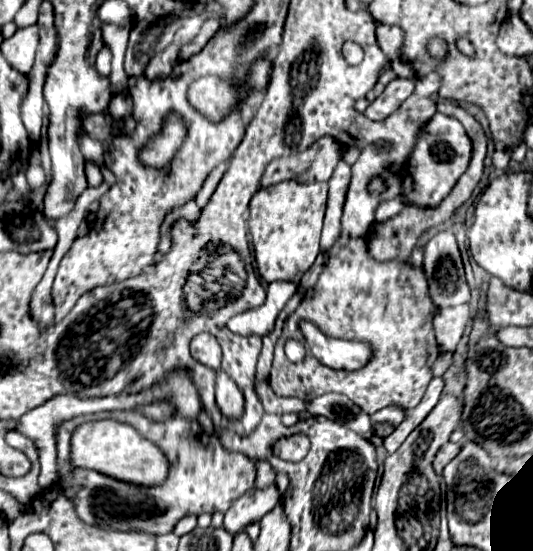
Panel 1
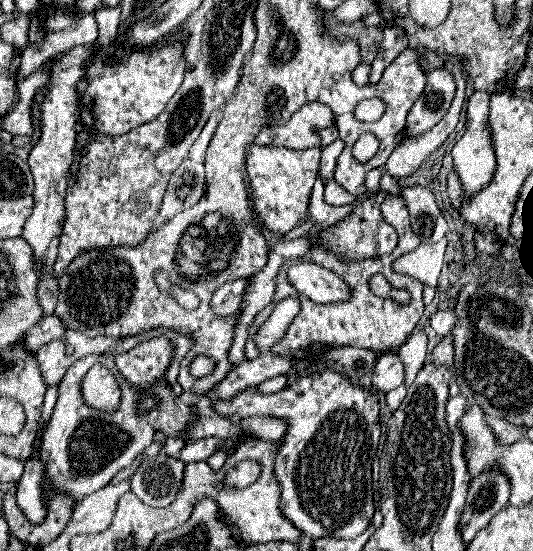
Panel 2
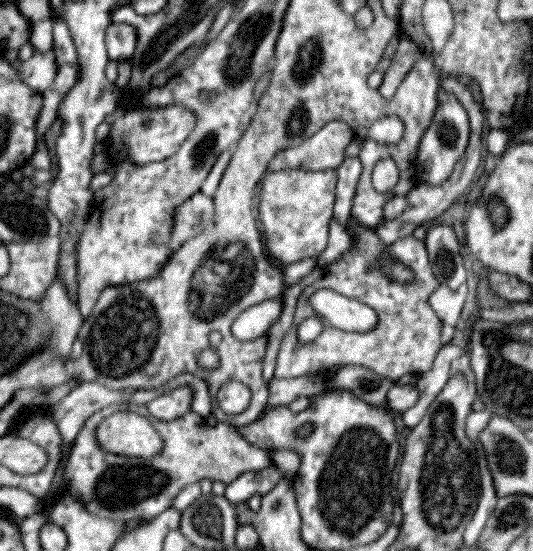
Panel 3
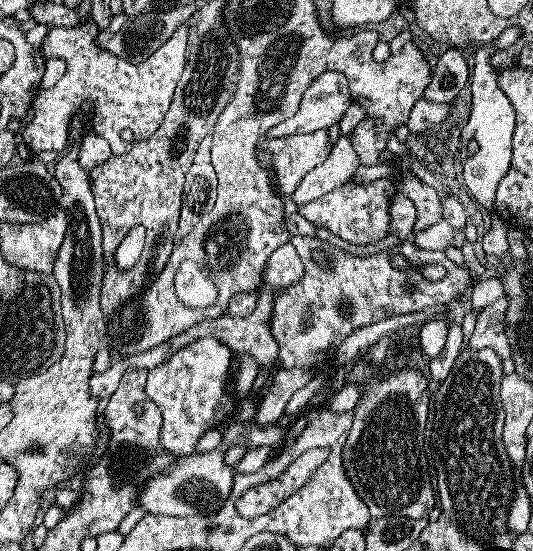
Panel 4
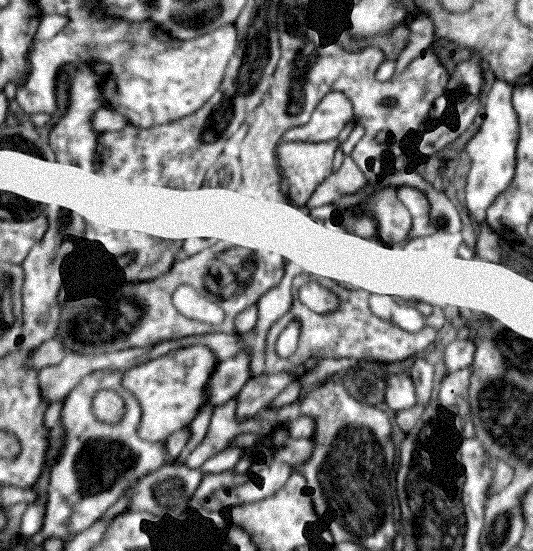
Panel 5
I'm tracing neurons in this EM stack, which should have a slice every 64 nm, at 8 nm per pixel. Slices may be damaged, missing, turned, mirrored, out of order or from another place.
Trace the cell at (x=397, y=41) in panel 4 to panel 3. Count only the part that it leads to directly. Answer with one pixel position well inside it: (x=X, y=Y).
(x=408, y=54)

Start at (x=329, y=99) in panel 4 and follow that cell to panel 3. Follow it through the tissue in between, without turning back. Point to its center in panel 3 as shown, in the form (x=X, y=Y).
(x=327, y=150)

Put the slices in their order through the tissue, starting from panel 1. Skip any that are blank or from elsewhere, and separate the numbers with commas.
1, 3, 2, 5, 4

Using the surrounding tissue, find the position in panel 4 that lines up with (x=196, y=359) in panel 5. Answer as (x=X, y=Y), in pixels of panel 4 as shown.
(x=204, y=358)

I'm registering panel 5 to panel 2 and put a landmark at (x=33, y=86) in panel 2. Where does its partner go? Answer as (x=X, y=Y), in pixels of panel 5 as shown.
(x=50, y=56)

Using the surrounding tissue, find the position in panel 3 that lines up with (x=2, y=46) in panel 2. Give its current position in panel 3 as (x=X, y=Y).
(x=26, y=85)

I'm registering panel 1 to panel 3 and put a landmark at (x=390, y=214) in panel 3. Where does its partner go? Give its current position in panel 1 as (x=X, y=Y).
(x=382, y=225)

